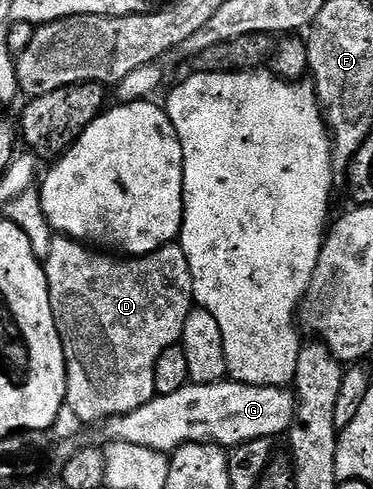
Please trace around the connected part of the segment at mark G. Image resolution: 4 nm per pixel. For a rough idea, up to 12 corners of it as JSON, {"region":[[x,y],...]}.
{"region":[[186,384],[106,419],[109,442],[164,454],[284,435],[295,394]]}

